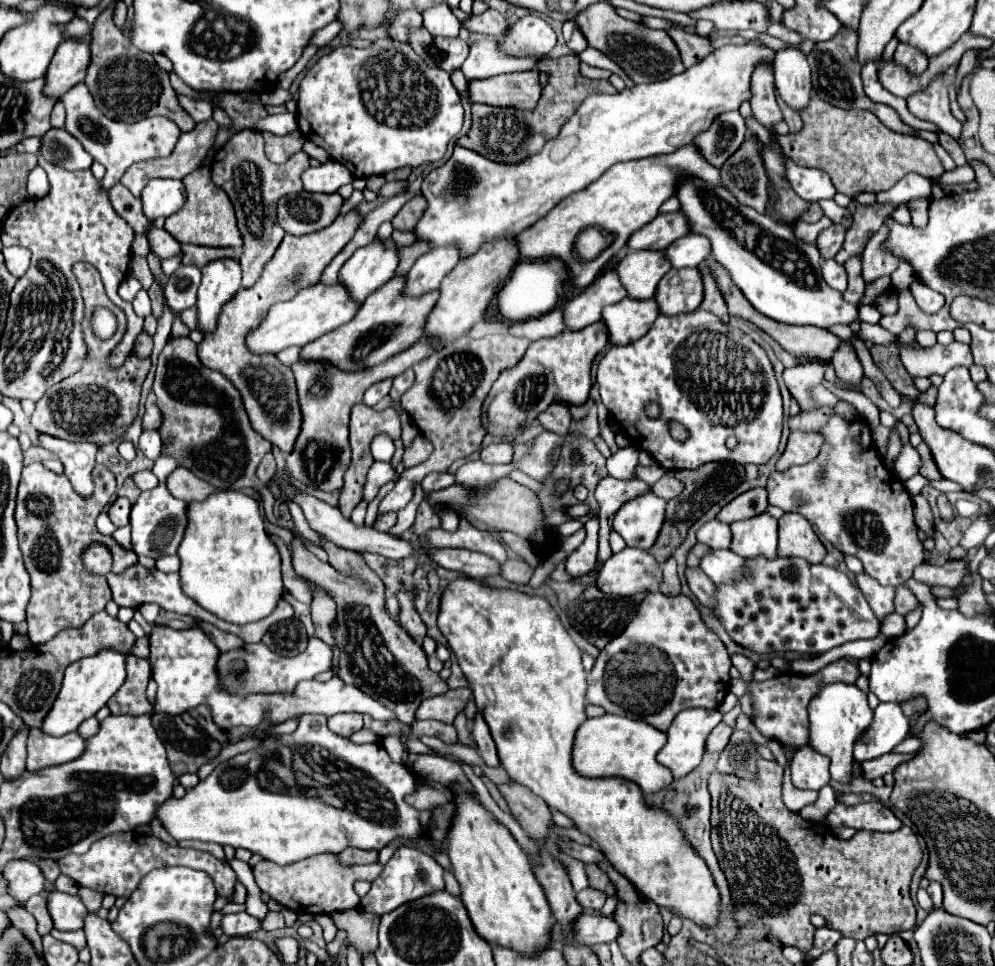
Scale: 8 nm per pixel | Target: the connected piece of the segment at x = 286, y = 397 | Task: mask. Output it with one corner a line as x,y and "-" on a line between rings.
348,212
346,216
338,216
328,228
306,234
292,236
286,234
282,244
278,246
274,258
266,264
262,278
252,288
242,288
224,308
218,318
218,328
210,334
204,334
202,344
198,344
198,358
204,366
212,370
220,370
240,392
244,408
248,410
248,418
252,428
278,446
284,454
292,452
292,444
300,434
300,402
296,394
296,382
290,366
282,364
274,354
252,354
246,346
248,330
254,330
268,314
270,306
276,302
292,300
296,292
312,286
320,280
322,270
330,264
330,260
352,240
356,228
360,226
362,216
356,212

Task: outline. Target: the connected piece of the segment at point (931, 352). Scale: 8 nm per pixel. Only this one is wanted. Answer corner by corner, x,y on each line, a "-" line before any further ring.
908,326
908,330
902,330
900,334
900,358
906,368
906,372
912,378
930,378
932,374
944,376
954,366
965,366
970,368
973,365
973,355
970,345
952,342
950,346
936,344
932,348
918,346
916,350
908,344
914,342
914,328

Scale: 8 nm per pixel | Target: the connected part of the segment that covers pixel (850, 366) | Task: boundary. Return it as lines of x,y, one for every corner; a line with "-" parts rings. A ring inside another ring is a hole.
850,340
842,342
844,346
840,346
836,350
836,354
832,356
832,366
836,370
836,376
840,380
840,388
846,386
860,386
862,382
862,364
852,348

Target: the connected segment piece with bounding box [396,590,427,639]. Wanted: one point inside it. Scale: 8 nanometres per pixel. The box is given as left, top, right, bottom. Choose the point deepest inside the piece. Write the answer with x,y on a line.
410,620

